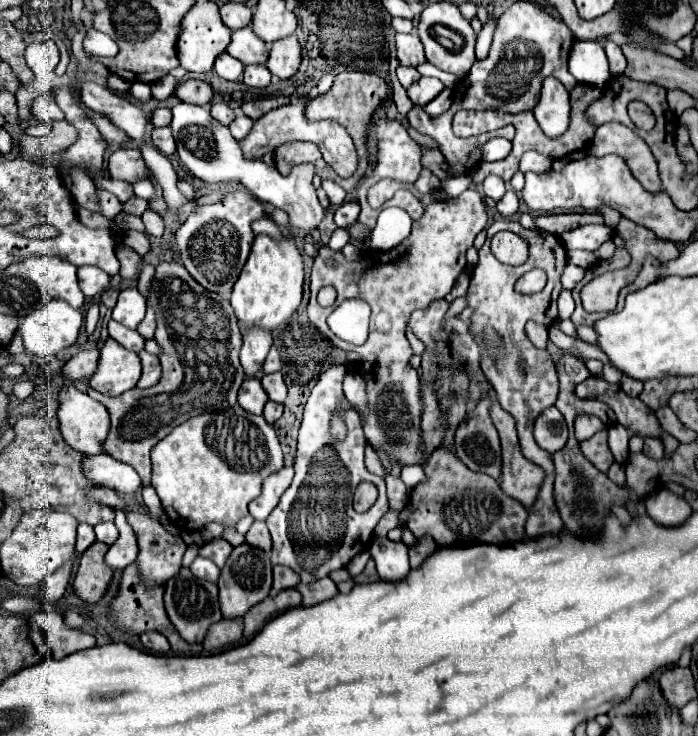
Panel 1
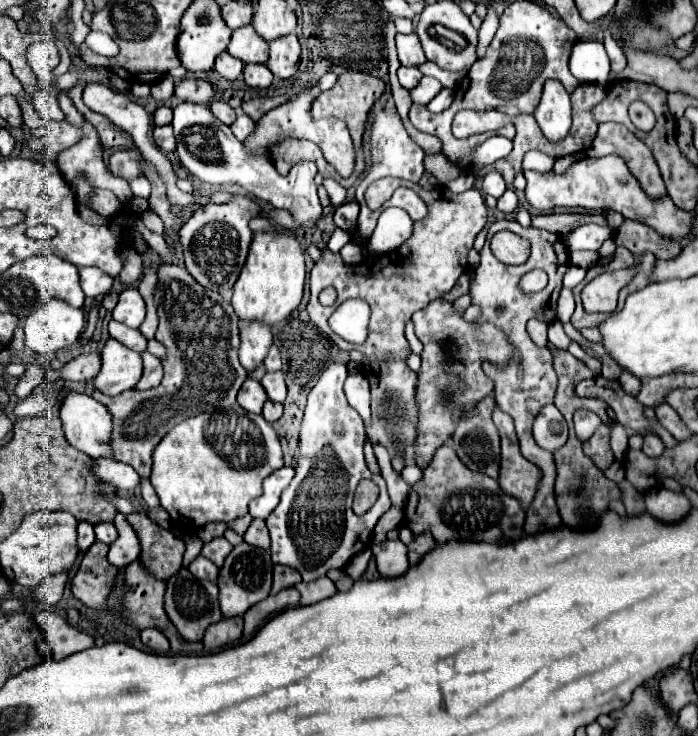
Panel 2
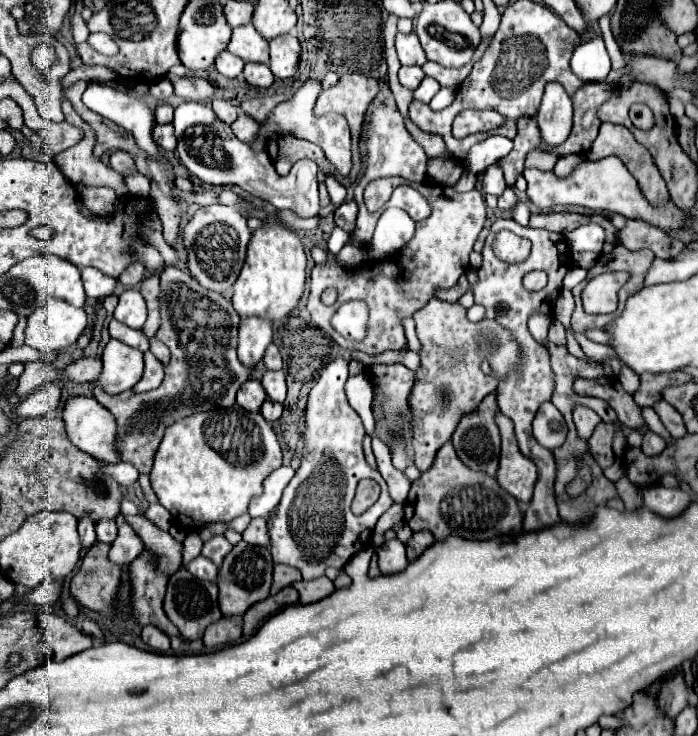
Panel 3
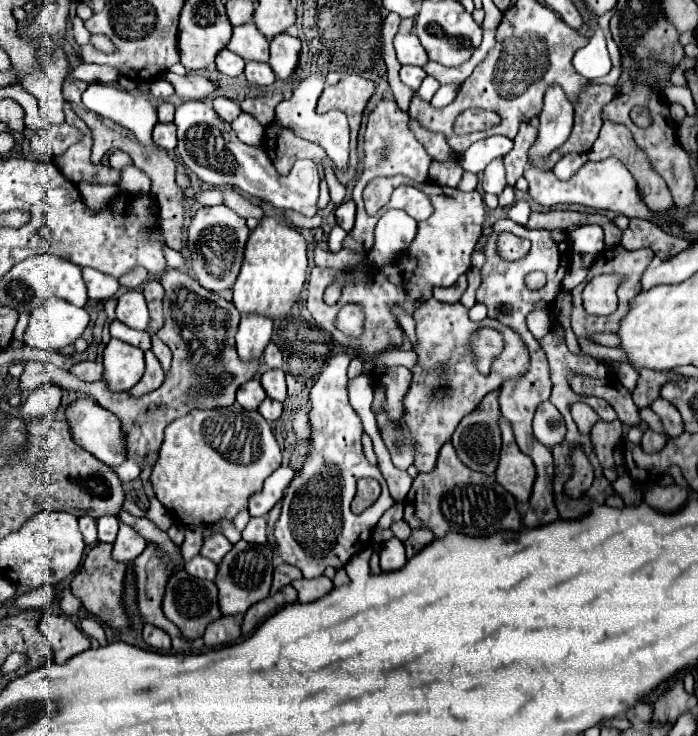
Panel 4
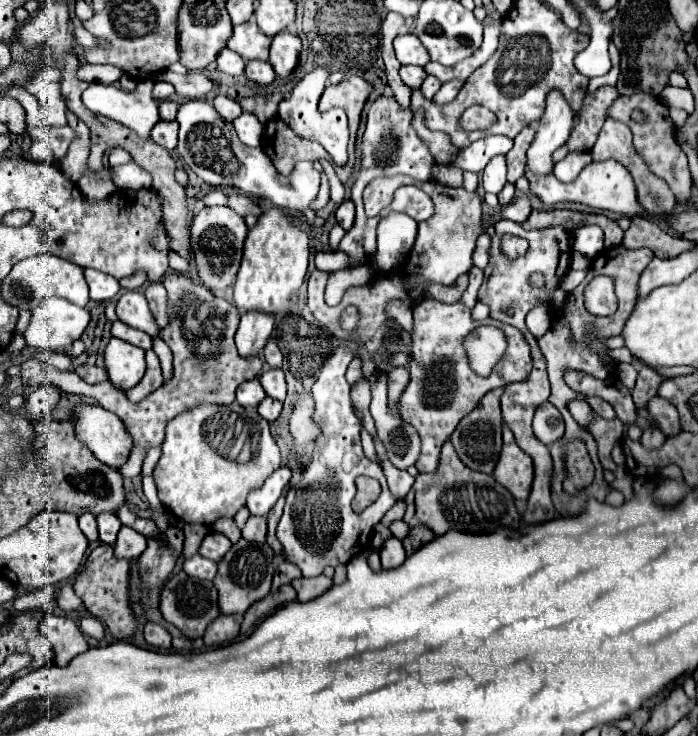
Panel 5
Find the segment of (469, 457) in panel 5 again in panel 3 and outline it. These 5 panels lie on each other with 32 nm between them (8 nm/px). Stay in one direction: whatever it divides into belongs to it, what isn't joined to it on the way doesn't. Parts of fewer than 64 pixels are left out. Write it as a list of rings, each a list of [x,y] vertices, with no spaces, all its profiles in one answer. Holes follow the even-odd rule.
[[[496,392],[488,394],[480,406],[462,416],[456,432],[452,434],[452,444],[456,448],[456,454],[458,458],[472,470],[480,470],[480,472],[486,472],[488,476],[496,476],[496,470],[498,470],[498,456],[500,456],[500,432],[498,432],[498,426],[496,426],[496,416],[498,412],[498,404],[496,404]]]

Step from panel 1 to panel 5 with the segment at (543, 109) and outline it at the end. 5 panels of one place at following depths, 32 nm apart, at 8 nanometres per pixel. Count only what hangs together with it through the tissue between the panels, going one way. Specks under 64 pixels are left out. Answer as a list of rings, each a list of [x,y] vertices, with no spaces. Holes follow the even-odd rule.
[[[558,90],[550,92],[548,100],[546,100],[546,112],[536,126],[534,140],[526,154],[528,172],[552,174],[552,168],[554,168],[552,154],[568,140],[570,128],[572,128],[572,118],[574,118],[574,112],[570,110],[564,96]]]

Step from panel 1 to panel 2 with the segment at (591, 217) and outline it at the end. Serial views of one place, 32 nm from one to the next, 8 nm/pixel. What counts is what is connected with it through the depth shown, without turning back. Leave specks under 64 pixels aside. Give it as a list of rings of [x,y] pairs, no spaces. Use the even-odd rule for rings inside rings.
[[[538,214],[538,216],[532,216],[534,228],[544,228],[544,230],[556,232],[556,234],[572,232],[574,228],[578,228],[582,224],[590,224],[590,222],[608,226],[608,222],[602,214]]]

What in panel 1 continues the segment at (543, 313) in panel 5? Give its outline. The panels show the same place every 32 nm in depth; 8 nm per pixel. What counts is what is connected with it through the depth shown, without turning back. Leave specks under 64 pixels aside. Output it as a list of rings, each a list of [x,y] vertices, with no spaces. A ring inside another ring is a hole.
[[[530,320],[526,324],[526,334],[532,340],[532,344],[536,344],[538,348],[546,348],[546,344],[548,344],[548,328],[544,324],[538,324],[538,322]]]

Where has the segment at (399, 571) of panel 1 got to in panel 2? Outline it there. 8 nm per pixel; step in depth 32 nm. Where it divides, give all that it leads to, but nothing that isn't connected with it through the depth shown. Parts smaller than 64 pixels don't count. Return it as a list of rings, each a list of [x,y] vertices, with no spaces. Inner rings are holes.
[[[384,540],[378,546],[372,546],[372,552],[376,556],[378,572],[384,578],[402,576],[408,570],[408,558],[406,558],[406,546],[400,540]]]

